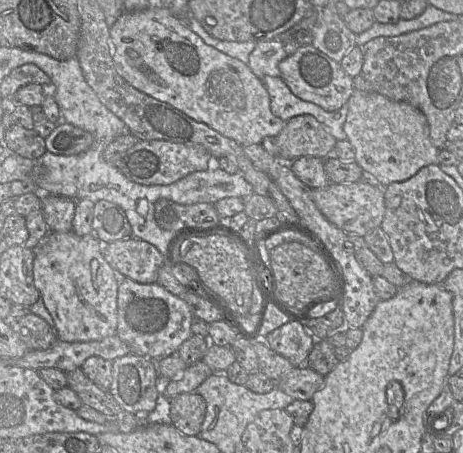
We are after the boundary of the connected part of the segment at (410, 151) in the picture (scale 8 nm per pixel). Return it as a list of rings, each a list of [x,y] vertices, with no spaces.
[[[354,90],[348,102],[347,118],[343,130],[355,151],[355,162],[364,174],[386,187],[392,182],[406,181],[421,168],[438,164],[439,149],[430,140],[430,129],[426,116],[409,103],[394,101],[381,94]]]

